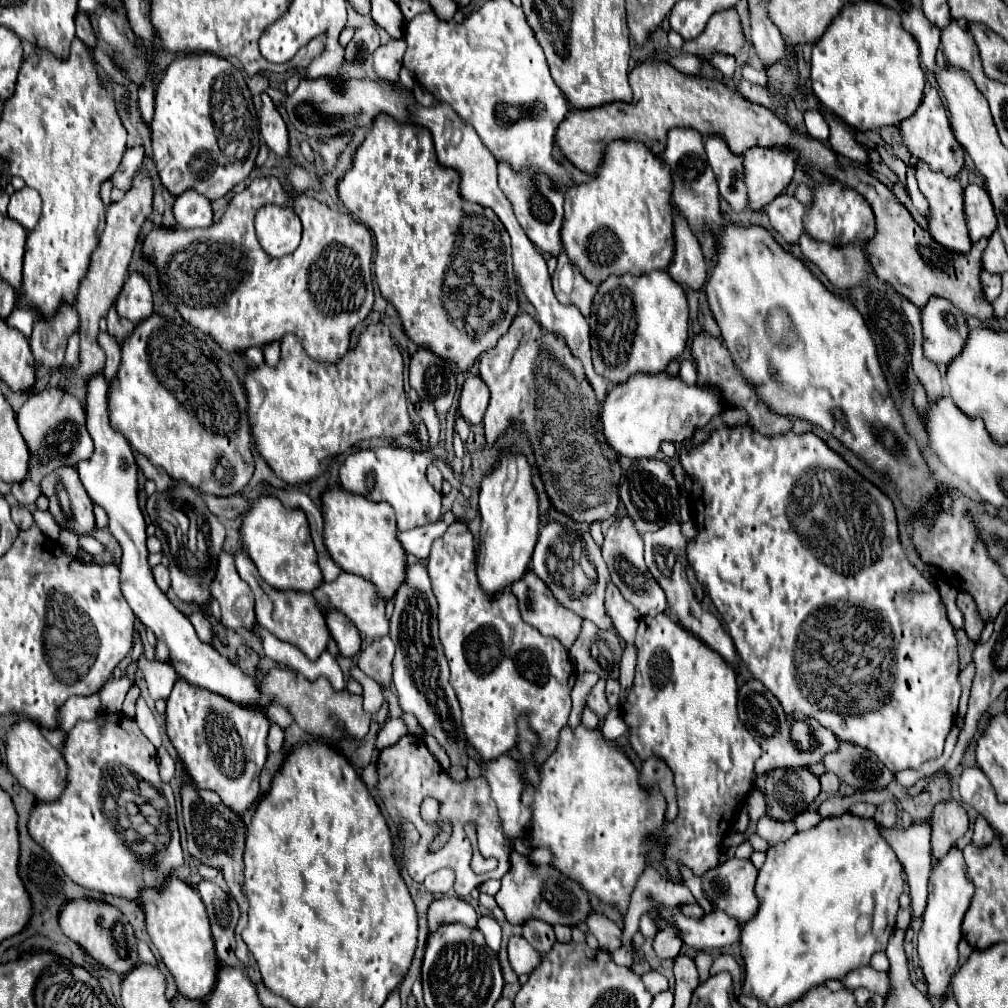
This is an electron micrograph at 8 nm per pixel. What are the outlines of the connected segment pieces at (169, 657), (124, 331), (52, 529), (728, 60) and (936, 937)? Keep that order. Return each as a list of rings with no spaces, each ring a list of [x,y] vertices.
[[[99,373],[93,375],[87,381],[87,429],[93,437],[95,451],[87,461],[81,461],[77,465],[77,473],[81,477],[81,483],[93,503],[101,505],[109,517],[109,531],[121,545],[121,593],[125,595],[125,601],[133,609],[133,613],[157,635],[157,649],[155,649],[155,659],[167,661],[175,667],[177,675],[197,687],[209,689],[213,693],[219,693],[227,697],[229,701],[235,701],[245,707],[253,707],[259,711],[265,711],[273,697],[267,693],[261,693],[261,687],[257,685],[255,677],[247,675],[241,671],[239,665],[231,663],[219,651],[207,643],[203,643],[189,619],[167,599],[167,595],[157,587],[153,581],[153,573],[149,567],[147,559],[147,547],[145,547],[145,521],[141,515],[141,509],[137,505],[137,463],[133,457],[131,445],[113,429],[109,421],[109,383],[107,379]]]
[[[109,309],[109,313],[107,313],[107,333],[115,339],[115,341],[119,341],[119,345],[123,345],[123,341],[125,341],[125,337],[129,337],[129,333],[133,331],[133,323],[131,321],[127,321],[127,319],[121,319],[113,309]]]
[[[33,513],[35,523],[39,525],[39,529],[53,541],[59,539],[59,525],[55,523],[55,519],[49,513]]]
[[[719,55],[719,57],[715,57],[713,63],[715,63],[715,67],[721,71],[721,75],[725,79],[733,79],[736,70],[736,61],[733,59],[733,56]]]
[[[951,847],[949,853],[939,863],[933,865],[931,877],[929,877],[929,899],[927,899],[927,909],[923,913],[917,951],[919,951],[923,975],[927,981],[927,991],[931,997],[937,997],[937,999],[945,999],[945,995],[949,995],[949,989],[951,989],[949,983],[959,963],[957,943],[961,939],[961,921],[975,893],[975,885],[965,873],[967,873],[967,867],[963,861],[963,853],[957,847]]]

